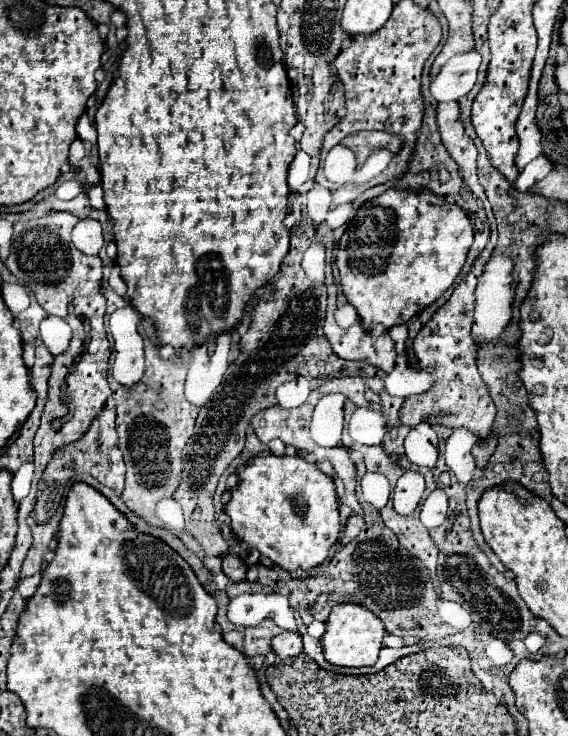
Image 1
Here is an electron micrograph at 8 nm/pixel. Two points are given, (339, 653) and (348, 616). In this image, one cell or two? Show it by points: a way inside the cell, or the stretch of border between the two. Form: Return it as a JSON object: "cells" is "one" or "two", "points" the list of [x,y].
{"cells":"one","points":[[342,647]]}

